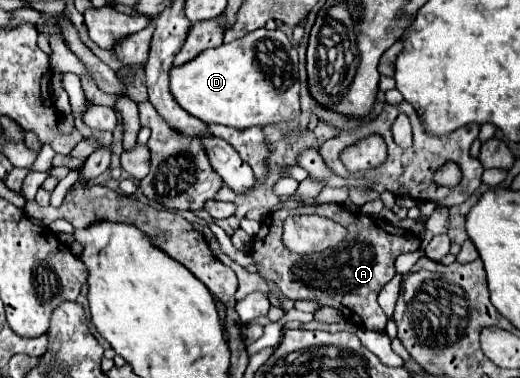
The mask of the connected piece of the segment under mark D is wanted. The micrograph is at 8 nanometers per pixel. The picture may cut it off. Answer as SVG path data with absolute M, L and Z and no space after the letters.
M256 29L234 43L200 53L192 63L172 67L170 89L190 115L240 131L300 117L298 53L280 29Z

